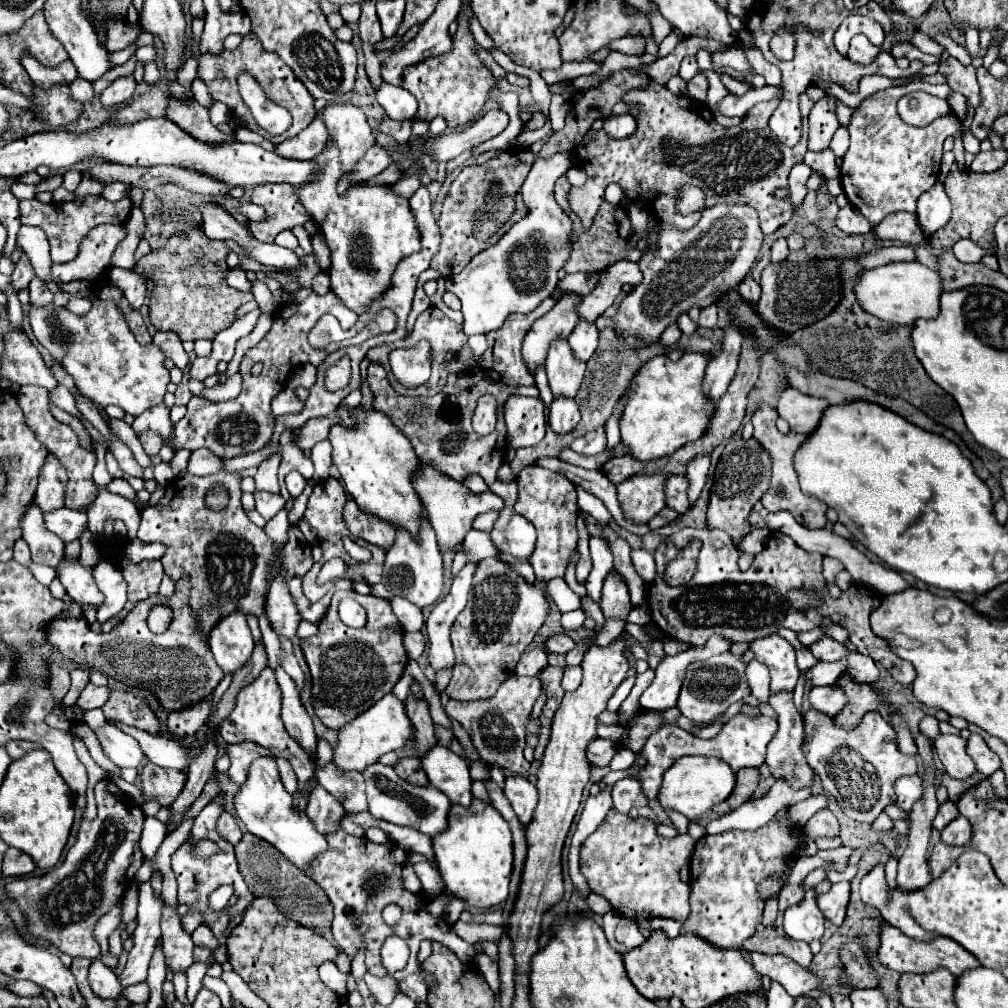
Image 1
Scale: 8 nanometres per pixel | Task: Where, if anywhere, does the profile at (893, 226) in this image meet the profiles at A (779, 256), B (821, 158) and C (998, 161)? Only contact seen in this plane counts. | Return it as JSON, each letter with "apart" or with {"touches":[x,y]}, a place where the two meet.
{"A":"apart","B":"apart","C":"apart"}

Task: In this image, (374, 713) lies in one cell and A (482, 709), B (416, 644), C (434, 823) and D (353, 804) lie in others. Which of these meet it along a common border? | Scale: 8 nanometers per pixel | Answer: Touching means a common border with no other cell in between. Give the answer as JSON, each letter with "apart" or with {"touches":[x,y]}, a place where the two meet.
{"A":"apart","B":"apart","C":{"touches":[368,766]},"D":{"touches":[344,770]}}

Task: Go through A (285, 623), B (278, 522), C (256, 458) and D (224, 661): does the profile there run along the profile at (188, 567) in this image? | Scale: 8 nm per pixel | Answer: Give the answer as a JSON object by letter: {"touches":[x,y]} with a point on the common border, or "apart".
{"A":{"touches":[265,595]},"B":{"touches":[269,539]},"C":{"touches":[230,472]},"D":{"touches":[223,618]}}

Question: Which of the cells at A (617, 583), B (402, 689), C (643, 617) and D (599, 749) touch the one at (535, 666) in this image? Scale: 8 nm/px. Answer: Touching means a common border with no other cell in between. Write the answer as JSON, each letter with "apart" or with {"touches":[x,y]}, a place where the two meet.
{"A":"apart","B":"apart","C":"apart","D":"apart"}

